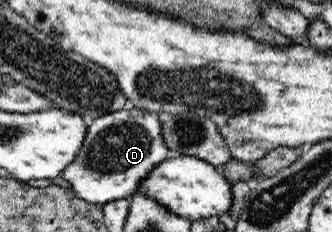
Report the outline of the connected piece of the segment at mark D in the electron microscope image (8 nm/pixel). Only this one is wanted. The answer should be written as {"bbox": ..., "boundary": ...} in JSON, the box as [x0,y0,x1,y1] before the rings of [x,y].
{"bbox":[62,107,168,204],"boundary":[[[134,107],[130,110],[118,110],[111,114],[104,114],[102,117],[97,117],[93,119],[93,123],[88,126],[87,132],[85,133],[84,141],[80,146],[79,152],[75,155],[75,158],[72,158],[72,161],[65,167],[65,170],[62,172],[63,178],[69,181],[71,185],[71,190],[83,200],[87,200],[93,204],[101,204],[122,199],[123,197],[132,196],[138,189],[138,184],[151,172],[151,169],[154,166],[157,166],[159,162],[163,162],[163,159],[168,157],[168,148],[165,144],[165,141],[162,137],[161,132],[161,123],[156,115],[150,114],[150,111],[147,111],[143,108]]]}

